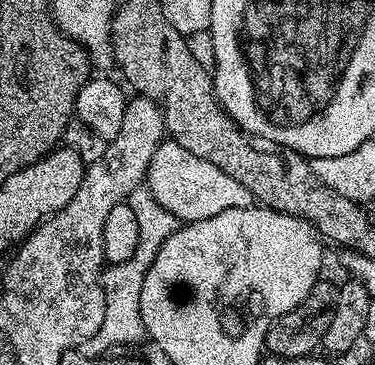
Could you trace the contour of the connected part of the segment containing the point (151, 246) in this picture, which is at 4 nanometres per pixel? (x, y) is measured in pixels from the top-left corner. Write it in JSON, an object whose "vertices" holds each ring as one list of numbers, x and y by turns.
{"vertices":[[148,188,133,190,128,201,132,213,136,215,136,252,132,252,132,256,128,256,128,260,120,264,107,265,100,279,100,294,101,297,106,297,106,303,102,306,102,330,110,334,110,342,114,346,122,346,125,342,138,342,147,337,144,320,140,316,140,288,144,288,144,276,148,276,148,268,152,268,156,252,160,252,164,240,176,233,180,225,178,218,172,216,172,212,168,212,168,208,164,208]]}

